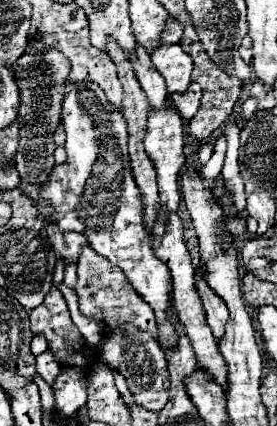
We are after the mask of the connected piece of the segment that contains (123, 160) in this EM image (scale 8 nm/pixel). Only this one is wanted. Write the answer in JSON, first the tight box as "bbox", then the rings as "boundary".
{"bbox":[20,82,178,350],"boundary":[[[78,82],[70,86],[72,90],[66,94],[66,100],[62,104],[62,126],[66,132],[66,154],[68,160],[62,166],[56,166],[50,174],[50,180],[44,188],[30,188],[26,182],[20,184],[20,190],[24,190],[28,196],[32,196],[46,218],[56,220],[56,224],[62,230],[74,230],[82,232],[88,238],[88,244],[104,258],[108,258],[112,264],[120,266],[126,274],[132,288],[140,294],[140,298],[150,304],[150,308],[156,314],[158,324],[158,344],[162,350],[176,348],[178,346],[178,332],[174,328],[174,322],[168,316],[168,308],[172,304],[172,280],[170,270],[166,264],[158,262],[150,248],[150,236],[146,234],[146,222],[142,218],[142,198],[140,190],[132,178],[130,172],[130,158],[128,158],[128,128],[124,116],[106,100],[106,94],[96,82]]]}

